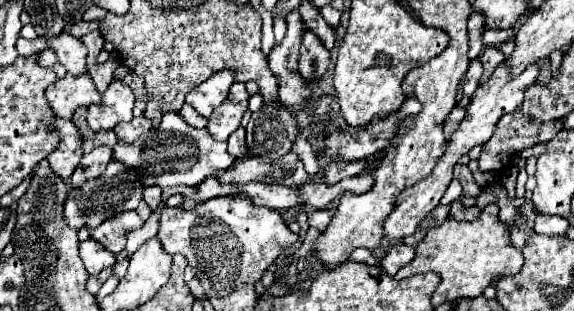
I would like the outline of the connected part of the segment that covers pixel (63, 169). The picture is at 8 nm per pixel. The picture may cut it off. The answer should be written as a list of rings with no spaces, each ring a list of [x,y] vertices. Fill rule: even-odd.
[[[57,118],[57,132],[61,134],[61,142],[57,146],[57,150],[53,154],[49,154],[47,162],[51,166],[51,170],[61,176],[61,178],[69,178],[73,174],[73,170],[77,168],[81,156],[83,156],[83,150],[81,150],[81,134],[77,130],[77,126],[71,122],[71,120],[65,120],[65,118]]]

